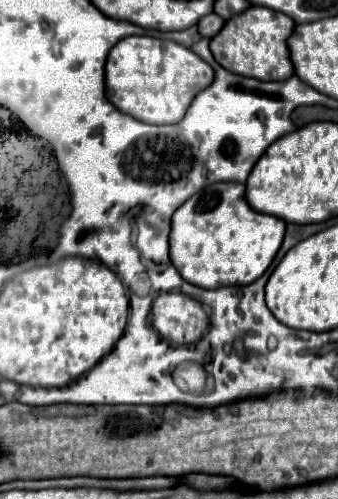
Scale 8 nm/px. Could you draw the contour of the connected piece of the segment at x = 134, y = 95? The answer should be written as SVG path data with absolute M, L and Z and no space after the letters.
M127 36L107 54L105 96L121 112L147 124L177 124L193 98L213 82L211 66L189 48L151 36Z

